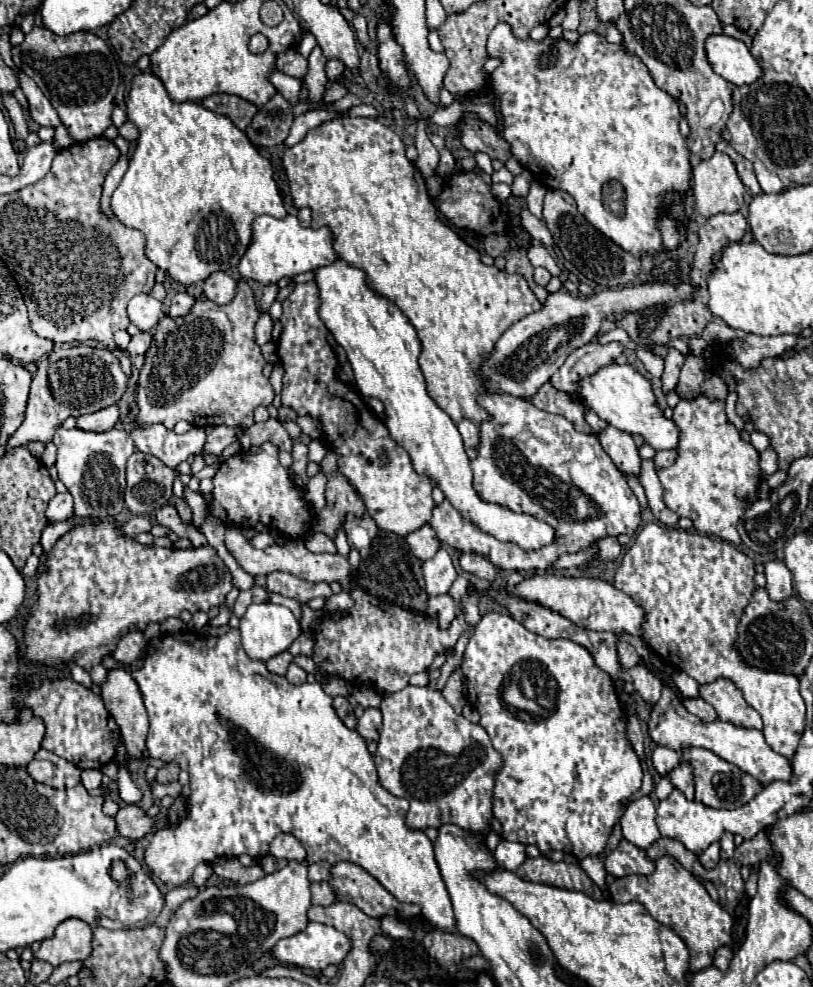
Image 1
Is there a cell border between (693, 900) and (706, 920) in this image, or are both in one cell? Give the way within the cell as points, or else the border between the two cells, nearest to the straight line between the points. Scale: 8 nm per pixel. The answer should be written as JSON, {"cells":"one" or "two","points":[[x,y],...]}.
{"cells":"one","points":[[702,910]]}

